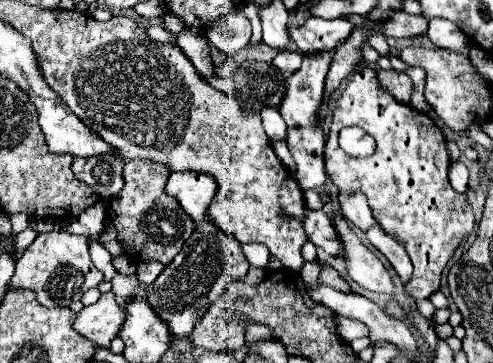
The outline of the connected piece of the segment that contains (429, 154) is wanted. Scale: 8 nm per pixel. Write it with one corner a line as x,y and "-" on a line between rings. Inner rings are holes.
361,67
349,77
333,111
325,145
325,169
341,191
371,191
365,193
365,197
369,199
373,217
411,257
413,277
405,283
405,289
415,299
429,297
439,289
439,279
447,261
475,227
475,215
467,203
467,195
457,193
449,183
449,165
447,141
441,129
425,113
395,101
393,95
377,83
371,67
-
347,125
357,125
371,133
377,141
377,149
371,157
355,159
339,147
337,133

